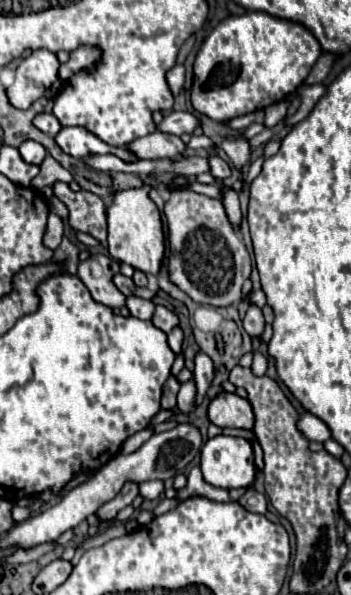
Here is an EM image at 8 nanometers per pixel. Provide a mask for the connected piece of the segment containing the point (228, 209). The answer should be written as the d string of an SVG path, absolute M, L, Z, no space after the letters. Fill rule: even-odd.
M221 184L221 192L223 192L221 202L223 202L225 214L227 214L227 218L229 218L231 226L233 226L233 230L239 232L239 228L241 228L241 218L243 218L241 206L239 206L239 194L237 194L233 188L223 186L223 184Z

